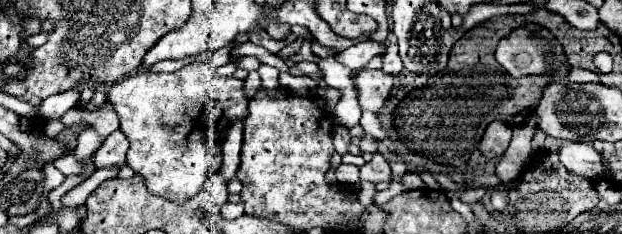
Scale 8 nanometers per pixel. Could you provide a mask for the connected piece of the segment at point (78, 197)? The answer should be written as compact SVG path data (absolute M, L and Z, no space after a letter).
M97 169L88 179L80 183L78 187L74 187L74 189L68 191L62 197L62 205L64 207L80 207L80 205L84 205L84 201L88 199L88 196L92 191L96 191L96 187L102 183L102 181L106 181L106 179L110 179L110 177L116 177L116 173L118 173L120 169Z

